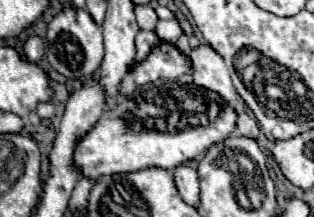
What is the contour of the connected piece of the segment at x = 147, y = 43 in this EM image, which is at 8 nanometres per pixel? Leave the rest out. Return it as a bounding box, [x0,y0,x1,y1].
[135,31,159,63]

